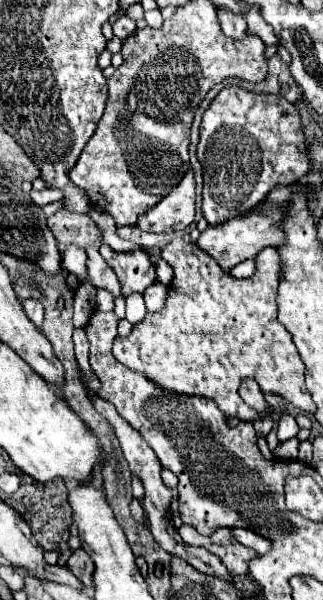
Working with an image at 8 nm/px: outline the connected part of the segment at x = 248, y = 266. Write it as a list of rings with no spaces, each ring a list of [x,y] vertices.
[[[248,259],[248,261],[244,261],[242,265],[238,265],[236,269],[232,269],[230,273],[234,275],[234,277],[250,277],[252,273],[256,271],[256,259]]]

